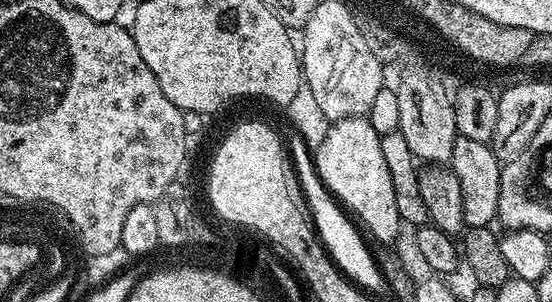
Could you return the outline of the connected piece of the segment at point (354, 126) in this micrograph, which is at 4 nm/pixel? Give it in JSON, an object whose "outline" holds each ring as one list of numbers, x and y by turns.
{"outline":[[362,116,335,121,329,128,332,129,325,134,324,141,314,148,317,174,332,196,364,228,368,227,367,235,372,240,376,239,373,241,381,245,395,245,395,240,400,236,402,221,398,214,394,182,390,182,390,170,386,170,386,158,382,158,381,136]]}

